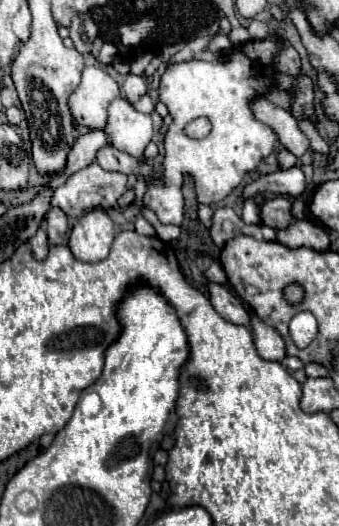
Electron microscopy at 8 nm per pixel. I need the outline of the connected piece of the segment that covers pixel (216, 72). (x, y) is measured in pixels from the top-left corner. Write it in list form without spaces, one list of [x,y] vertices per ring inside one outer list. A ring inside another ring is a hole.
[[[282,36],[264,38],[262,42],[248,40],[246,44],[234,46],[224,60],[218,62],[190,60],[168,66],[160,80],[160,98],[172,116],[164,138],[164,170],[144,194],[146,208],[150,208],[162,224],[182,224],[184,176],[192,176],[198,202],[210,206],[224,200],[242,182],[246,172],[254,172],[266,156],[278,152],[278,134],[254,118],[250,104],[276,88],[276,54],[282,44]],[[198,116],[206,116],[212,122],[212,130],[202,140],[190,140],[182,128],[186,120]]]

